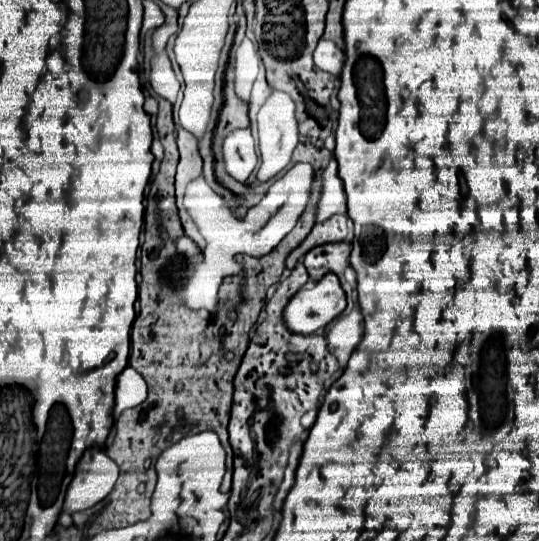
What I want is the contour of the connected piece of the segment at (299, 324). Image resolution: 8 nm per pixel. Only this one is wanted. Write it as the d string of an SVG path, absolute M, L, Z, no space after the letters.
M327 273L313 287L307 283L285 307L285 323L293 333L313 335L339 317L345 309L345 293L339 279Z

